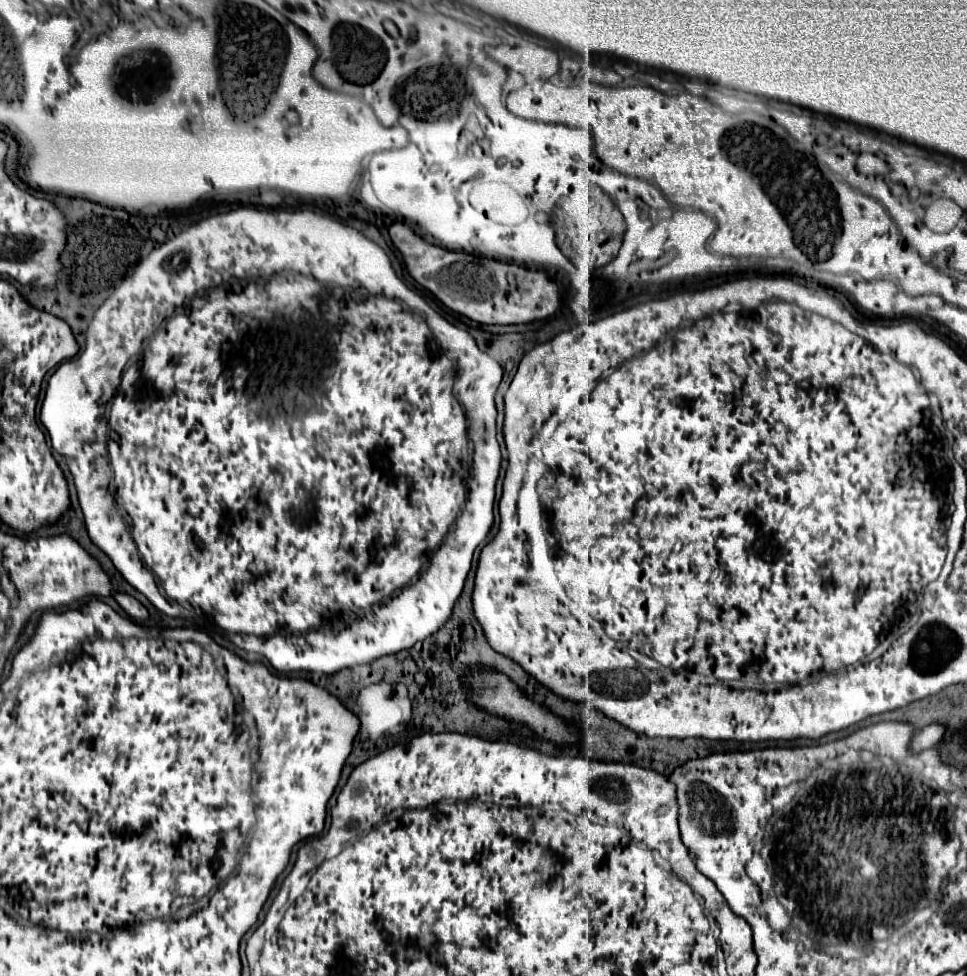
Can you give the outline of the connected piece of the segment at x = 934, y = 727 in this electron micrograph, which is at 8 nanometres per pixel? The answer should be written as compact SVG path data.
M932 722L932 724L924 726L920 732L916 732L916 736L912 738L912 744L910 746L916 752L926 750L926 748L932 748L932 746L936 746L942 740L944 732L946 732L946 726L942 722Z

